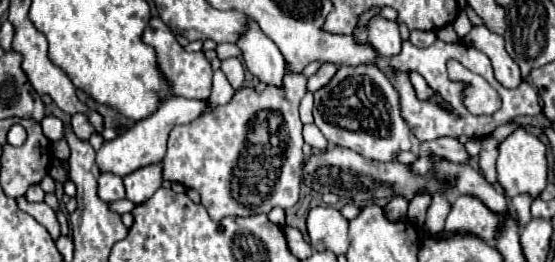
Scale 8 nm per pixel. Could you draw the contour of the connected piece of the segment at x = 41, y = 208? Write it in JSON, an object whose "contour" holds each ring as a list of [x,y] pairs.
{"contour":[[[19,197],[17,205],[19,205],[21,211],[33,215],[41,225],[45,225],[47,231],[49,231],[49,235],[51,235],[51,239],[59,239],[59,235],[61,235],[59,221],[55,217],[55,211],[47,203],[27,203],[25,197]]]}

